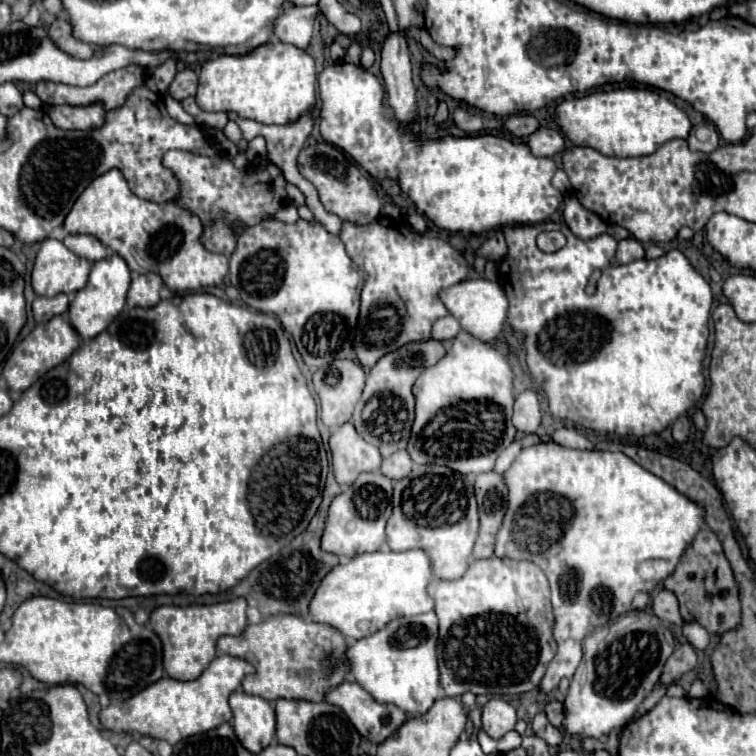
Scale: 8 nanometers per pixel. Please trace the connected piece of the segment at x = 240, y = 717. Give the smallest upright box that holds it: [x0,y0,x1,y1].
[228,691,276,753]

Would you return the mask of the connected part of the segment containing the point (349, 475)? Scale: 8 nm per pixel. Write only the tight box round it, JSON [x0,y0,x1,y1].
[330,423,380,485]

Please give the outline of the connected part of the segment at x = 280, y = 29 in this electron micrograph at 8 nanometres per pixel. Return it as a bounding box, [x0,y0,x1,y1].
[272,5,320,51]

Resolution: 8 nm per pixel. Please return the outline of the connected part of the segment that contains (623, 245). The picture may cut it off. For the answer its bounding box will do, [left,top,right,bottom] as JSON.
[616,239,644,263]

